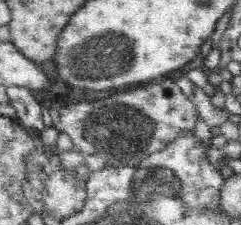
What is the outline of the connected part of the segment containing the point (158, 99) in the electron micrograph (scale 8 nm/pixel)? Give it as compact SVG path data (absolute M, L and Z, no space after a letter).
M166 79L165 81L152 82L148 86L138 87L134 90L114 91L110 98L68 104L60 110L59 119L58 127L70 136L75 148L83 152L84 155L98 155L106 160L107 165L114 167L137 167L147 154L159 151L175 137L178 131L194 127L198 119L198 110L176 81Z

